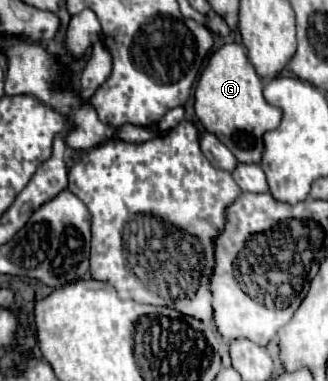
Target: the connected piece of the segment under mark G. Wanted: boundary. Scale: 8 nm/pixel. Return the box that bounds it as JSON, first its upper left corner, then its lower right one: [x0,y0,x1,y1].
[195,44,281,164]

